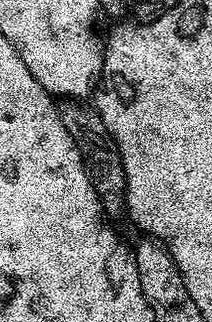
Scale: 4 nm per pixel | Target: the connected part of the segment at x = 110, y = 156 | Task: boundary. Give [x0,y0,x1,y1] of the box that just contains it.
[59,99,125,214]

